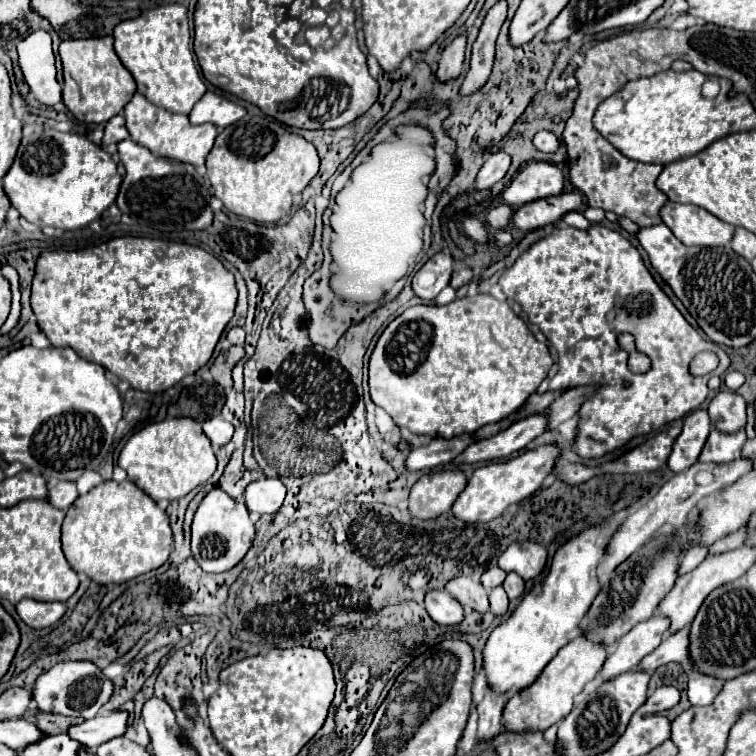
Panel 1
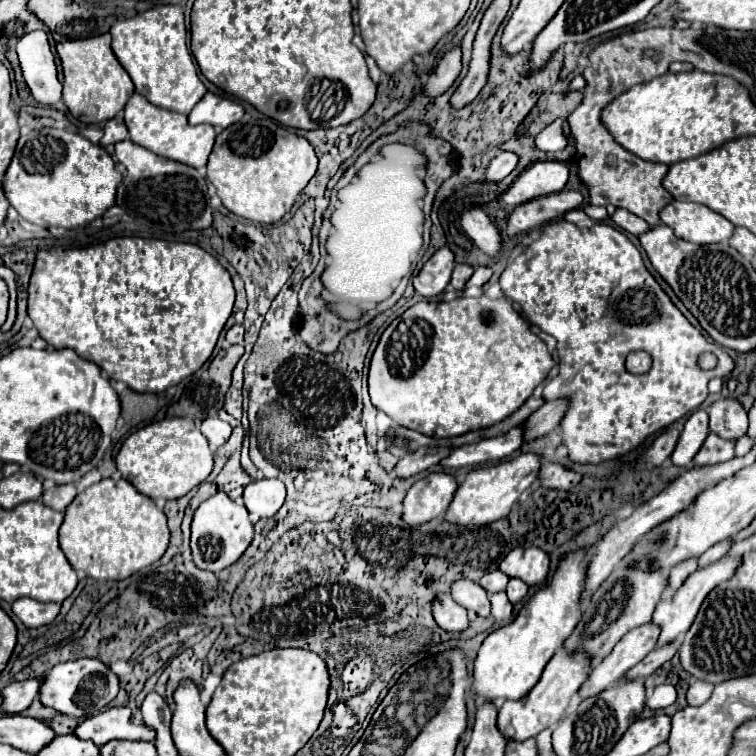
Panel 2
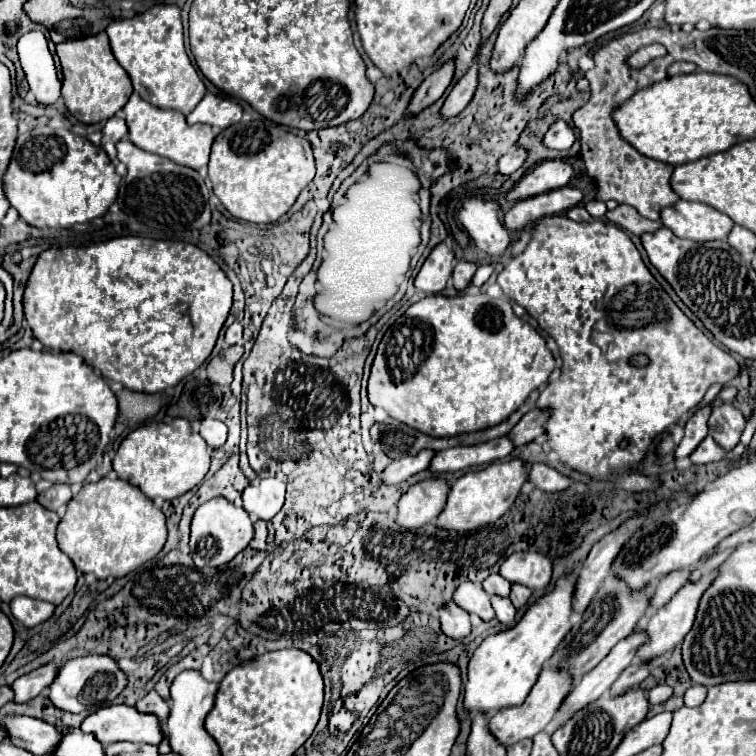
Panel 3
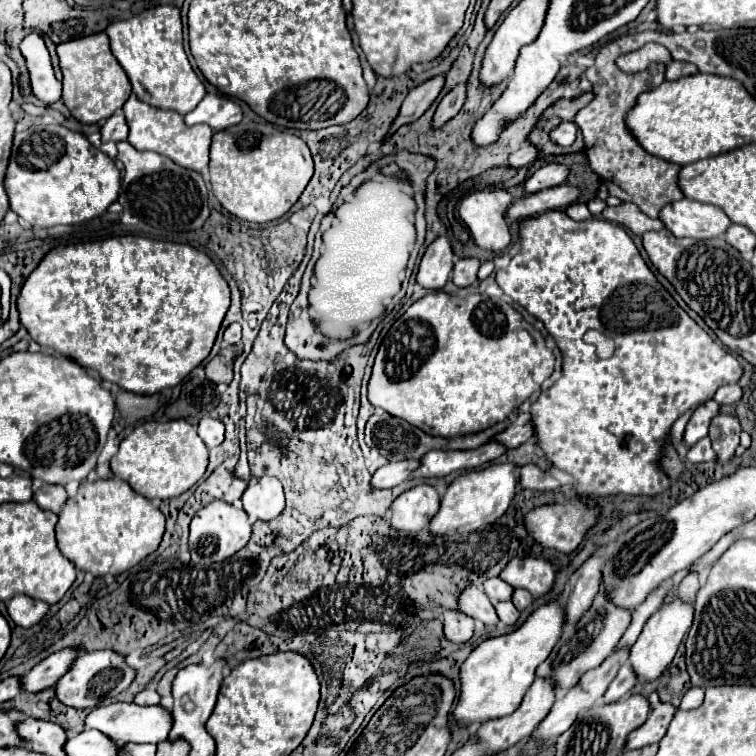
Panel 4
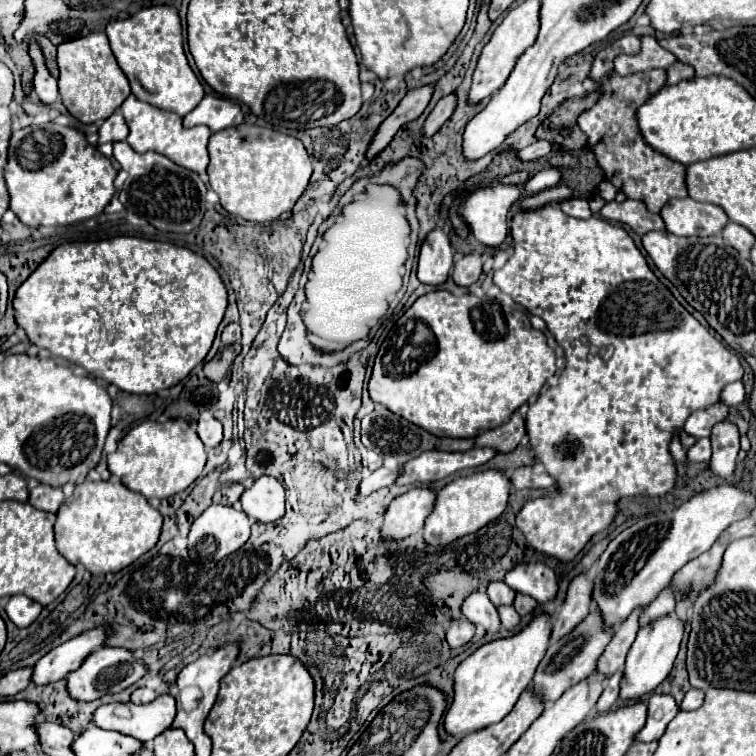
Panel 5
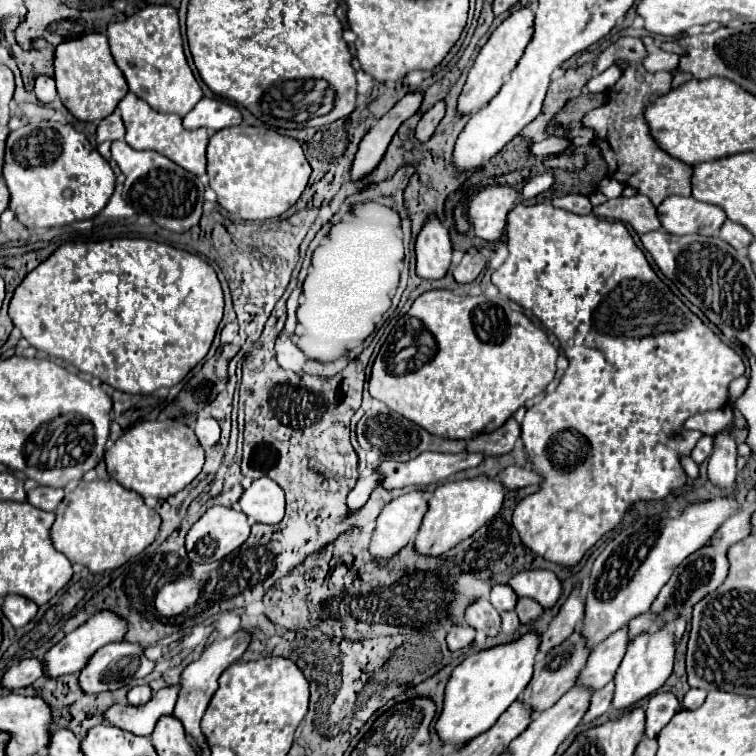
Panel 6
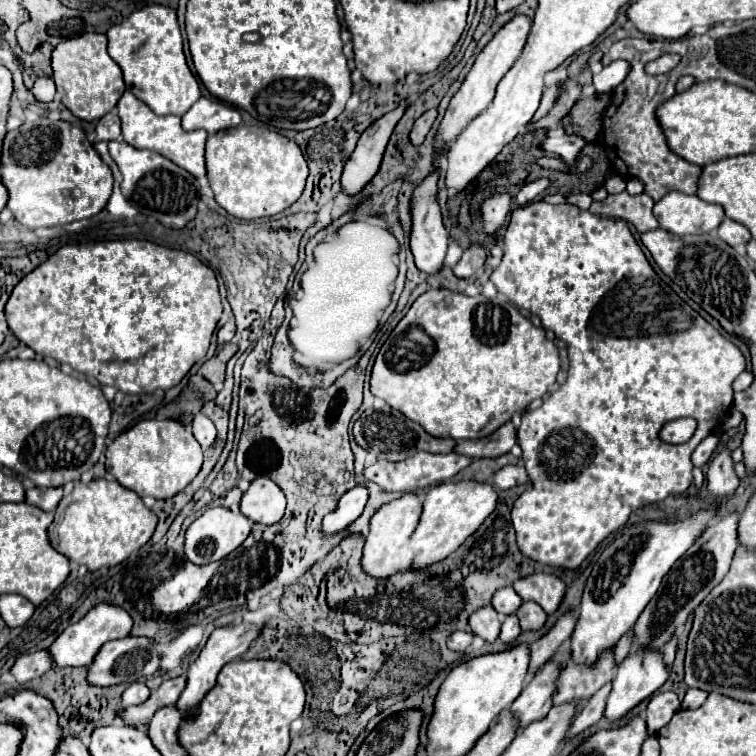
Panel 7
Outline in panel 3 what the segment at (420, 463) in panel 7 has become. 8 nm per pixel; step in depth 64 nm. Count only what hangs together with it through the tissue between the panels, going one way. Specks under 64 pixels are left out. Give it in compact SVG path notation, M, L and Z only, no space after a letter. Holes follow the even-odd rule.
M508 436L488 440L484 444L474 444L474 446L460 446L460 448L450 448L442 450L432 458L430 470L432 472L458 472L470 466L480 466L486 462L502 460L514 450L512 440Z

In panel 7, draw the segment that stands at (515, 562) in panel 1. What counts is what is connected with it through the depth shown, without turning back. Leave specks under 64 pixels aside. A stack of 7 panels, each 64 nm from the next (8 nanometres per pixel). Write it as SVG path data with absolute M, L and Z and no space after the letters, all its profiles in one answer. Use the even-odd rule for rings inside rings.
M538 572L538 574L516 580L514 590L516 594L520 594L522 600L534 600L544 608L546 614L552 614L564 598L566 584L554 574Z

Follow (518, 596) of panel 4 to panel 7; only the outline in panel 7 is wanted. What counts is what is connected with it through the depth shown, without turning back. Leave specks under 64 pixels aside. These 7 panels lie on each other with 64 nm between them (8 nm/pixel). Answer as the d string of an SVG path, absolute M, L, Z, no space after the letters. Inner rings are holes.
M530 600L522 602L516 614L518 614L522 630L538 630L546 622L546 612L536 602L530 602Z

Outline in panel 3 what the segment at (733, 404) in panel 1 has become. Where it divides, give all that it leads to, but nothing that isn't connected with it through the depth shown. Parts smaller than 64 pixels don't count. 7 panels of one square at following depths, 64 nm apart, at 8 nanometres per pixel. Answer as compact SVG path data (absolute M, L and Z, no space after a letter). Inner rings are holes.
M732 404L714 406L710 420L708 420L708 428L710 428L712 438L722 448L728 448L728 450L732 450L738 444L738 440L744 432L744 426L746 426L744 414Z

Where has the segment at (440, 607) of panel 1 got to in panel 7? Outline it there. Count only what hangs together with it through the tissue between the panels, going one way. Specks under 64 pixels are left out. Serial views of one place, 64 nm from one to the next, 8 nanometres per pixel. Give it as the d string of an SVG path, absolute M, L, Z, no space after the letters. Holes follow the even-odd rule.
M452 632L452 636L448 638L448 648L456 652L464 652L472 644L472 638L474 638L472 632Z

